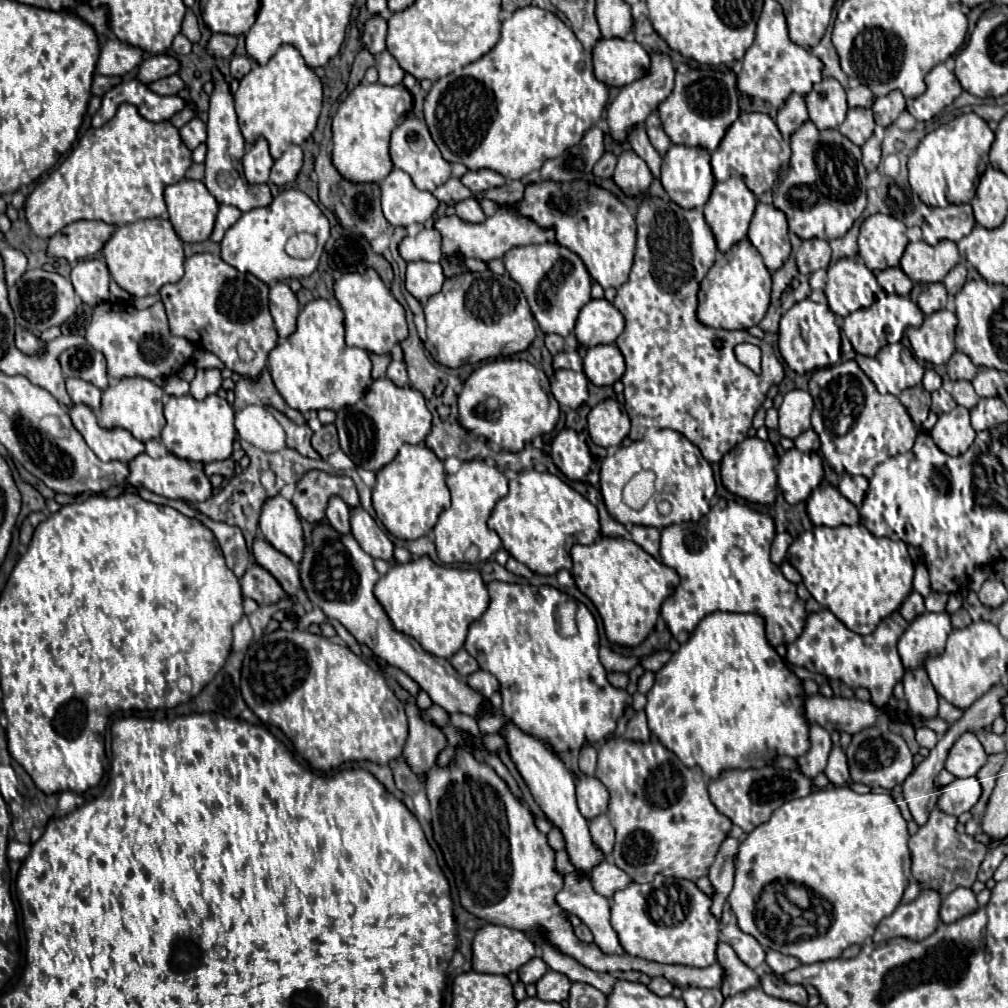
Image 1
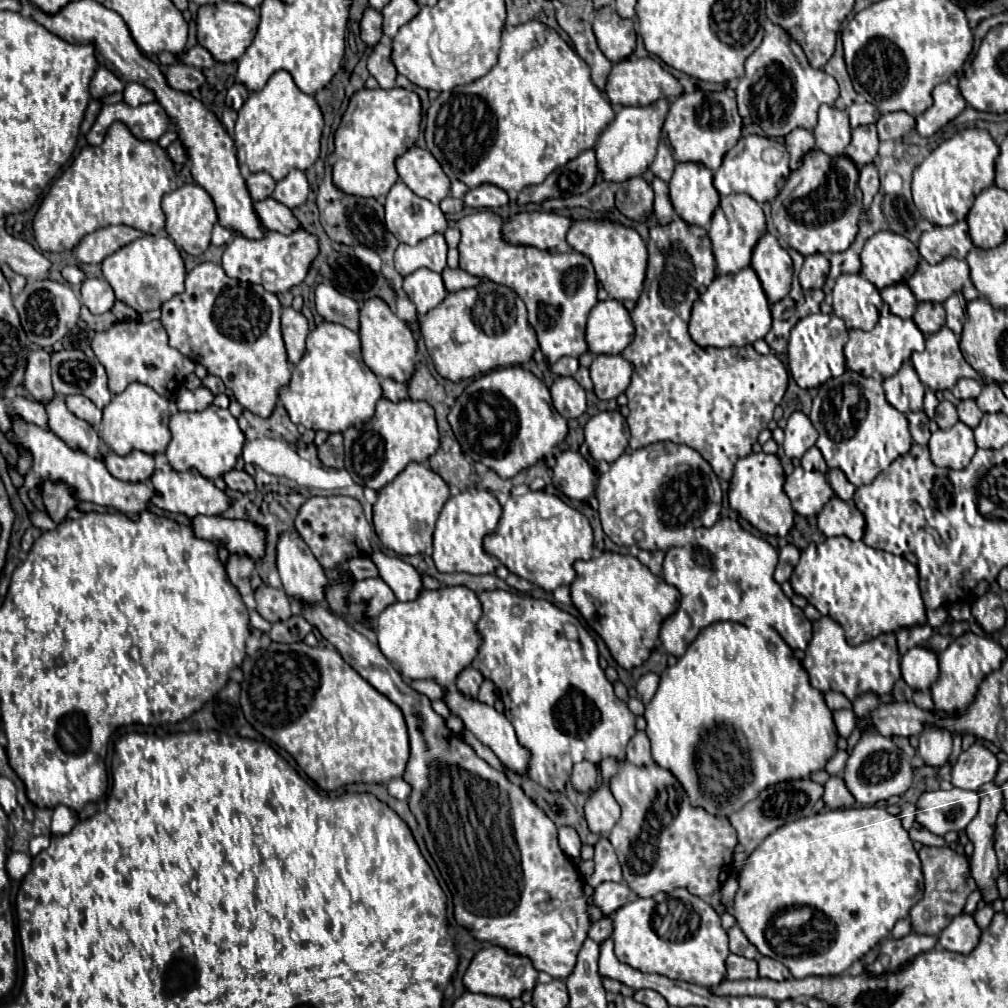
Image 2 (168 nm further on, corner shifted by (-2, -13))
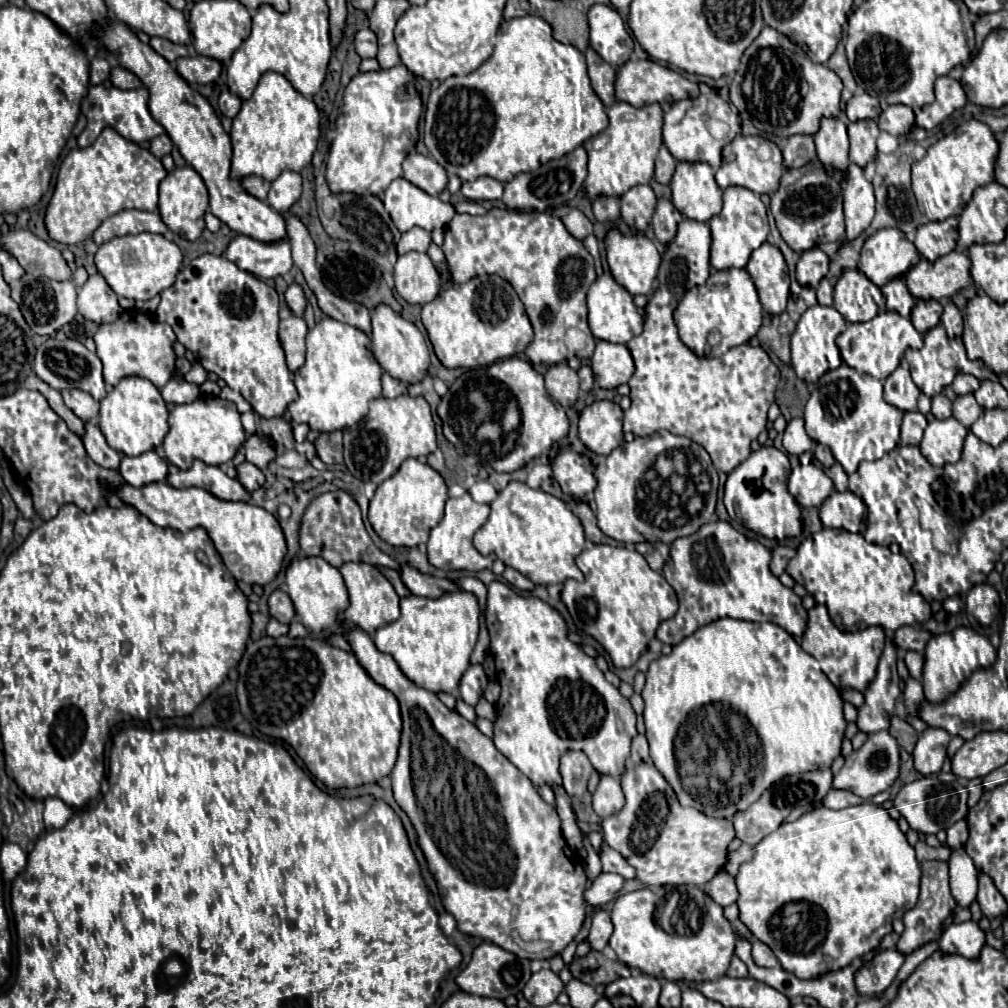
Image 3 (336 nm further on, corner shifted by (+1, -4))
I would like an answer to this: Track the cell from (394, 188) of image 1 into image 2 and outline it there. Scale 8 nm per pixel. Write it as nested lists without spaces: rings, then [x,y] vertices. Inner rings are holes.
[[[397,181],[385,199],[385,221],[399,243],[407,245],[447,229],[447,219],[439,205],[415,195],[403,181]]]

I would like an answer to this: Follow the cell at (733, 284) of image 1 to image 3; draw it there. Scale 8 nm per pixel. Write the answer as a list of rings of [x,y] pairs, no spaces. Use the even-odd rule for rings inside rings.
[[[746,268],[714,270],[706,284],[692,288],[678,302],[674,320],[682,342],[694,350],[698,356],[720,356],[734,346],[746,344],[756,336],[762,326],[762,304],[752,276]]]

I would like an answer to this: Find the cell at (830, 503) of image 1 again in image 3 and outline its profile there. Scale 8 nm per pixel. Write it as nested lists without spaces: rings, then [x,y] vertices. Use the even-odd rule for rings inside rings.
[[[834,490],[820,506],[820,520],[826,528],[844,528],[848,532],[863,533],[867,526],[867,508],[850,490]]]

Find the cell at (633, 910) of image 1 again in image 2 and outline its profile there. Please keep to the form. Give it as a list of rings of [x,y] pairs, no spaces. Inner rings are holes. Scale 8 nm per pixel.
[[[689,893],[689,909],[699,909],[699,927],[695,931],[689,931],[681,941],[669,941],[661,939],[653,929],[653,911],[657,901],[651,899],[637,899],[617,909],[615,913],[615,931],[611,935],[615,943],[615,955],[621,963],[643,971],[643,973],[657,973],[669,979],[679,979],[703,987],[717,987],[727,971],[725,971],[725,959],[729,955],[727,947],[727,931],[721,927],[719,913],[701,897],[695,897]]]

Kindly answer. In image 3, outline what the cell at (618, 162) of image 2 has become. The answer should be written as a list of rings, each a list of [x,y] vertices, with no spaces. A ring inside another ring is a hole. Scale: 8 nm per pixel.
[[[616,102],[608,108],[610,124],[604,130],[608,142],[602,148],[596,148],[598,138],[584,142],[588,152],[588,176],[584,190],[588,198],[596,196],[620,196],[636,184],[648,184],[654,176],[654,158],[662,144],[662,108],[660,104],[648,104],[634,108],[628,102]]]

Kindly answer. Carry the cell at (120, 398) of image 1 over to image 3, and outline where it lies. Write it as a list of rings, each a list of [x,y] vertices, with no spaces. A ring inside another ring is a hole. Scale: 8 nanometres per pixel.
[[[126,376],[114,390],[100,402],[100,430],[106,442],[126,454],[138,456],[142,452],[154,450],[162,444],[164,436],[168,434],[168,408],[160,394],[160,390],[146,378]]]

